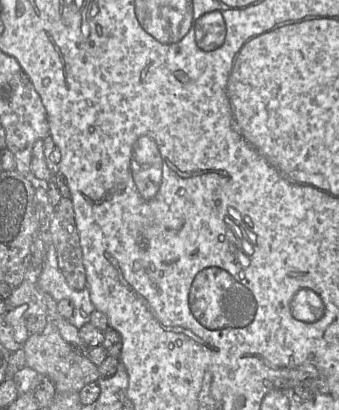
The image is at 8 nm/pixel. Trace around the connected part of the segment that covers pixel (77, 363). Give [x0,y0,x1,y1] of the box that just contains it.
[23,319,100,392]

